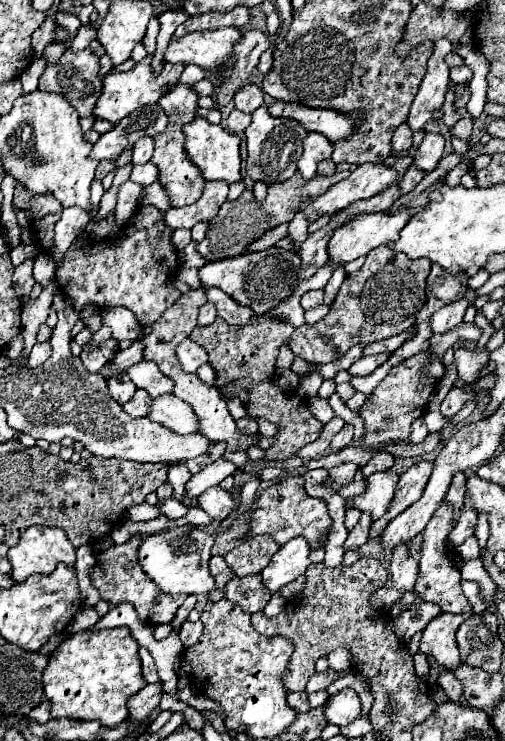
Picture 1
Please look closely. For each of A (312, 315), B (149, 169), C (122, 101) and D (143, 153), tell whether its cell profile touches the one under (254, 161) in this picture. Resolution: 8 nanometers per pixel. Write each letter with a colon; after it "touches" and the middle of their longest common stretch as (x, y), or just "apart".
A: apart
B: apart
C: apart
D: apart

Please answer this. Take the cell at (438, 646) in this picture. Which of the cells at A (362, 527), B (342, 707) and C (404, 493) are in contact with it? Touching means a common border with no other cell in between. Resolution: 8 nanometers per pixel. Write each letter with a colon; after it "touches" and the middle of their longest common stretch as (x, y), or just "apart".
A: apart
B: apart
C: apart

